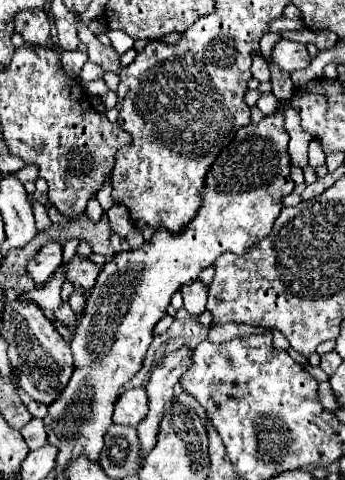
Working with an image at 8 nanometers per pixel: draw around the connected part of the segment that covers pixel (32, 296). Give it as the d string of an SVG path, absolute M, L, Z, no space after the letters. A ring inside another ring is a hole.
M58 270L52 280L48 282L48 286L40 288L40 290L32 290L32 292L24 292L20 294L26 300L32 300L36 306L39 306L43 311L54 310L56 306L60 306L62 298L60 298L60 288L66 280L66 272L64 270Z

